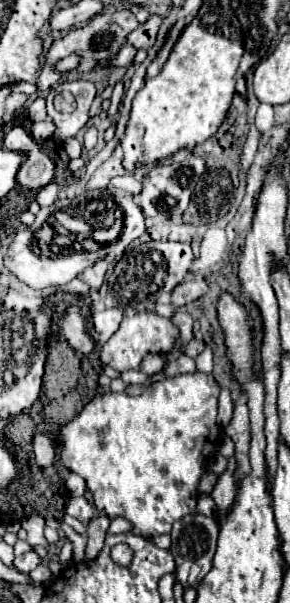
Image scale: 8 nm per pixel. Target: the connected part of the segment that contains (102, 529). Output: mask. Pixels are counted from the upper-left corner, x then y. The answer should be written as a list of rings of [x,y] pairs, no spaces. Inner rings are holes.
[[[107,515],[93,517],[91,523],[87,525],[87,547],[85,547],[85,559],[95,559],[95,555],[101,551],[107,529],[109,529],[111,519]]]

